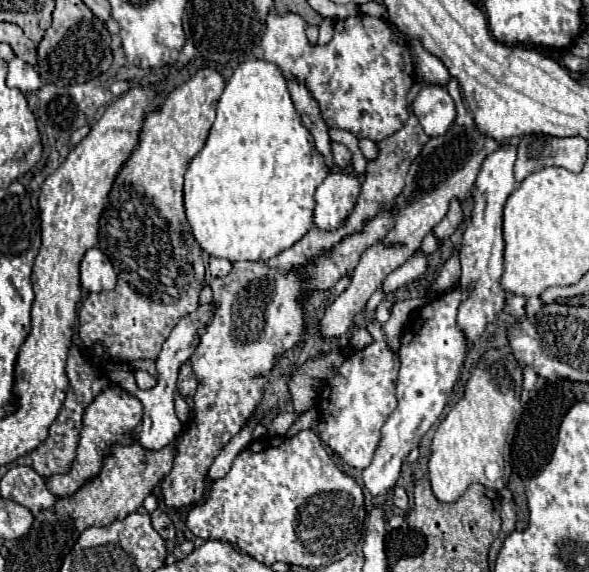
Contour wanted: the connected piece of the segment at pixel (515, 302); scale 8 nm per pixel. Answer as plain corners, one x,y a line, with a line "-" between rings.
509,294
506,298
504,312
514,315
514,317
524,317
526,315
524,307
526,307
524,305
524,297

